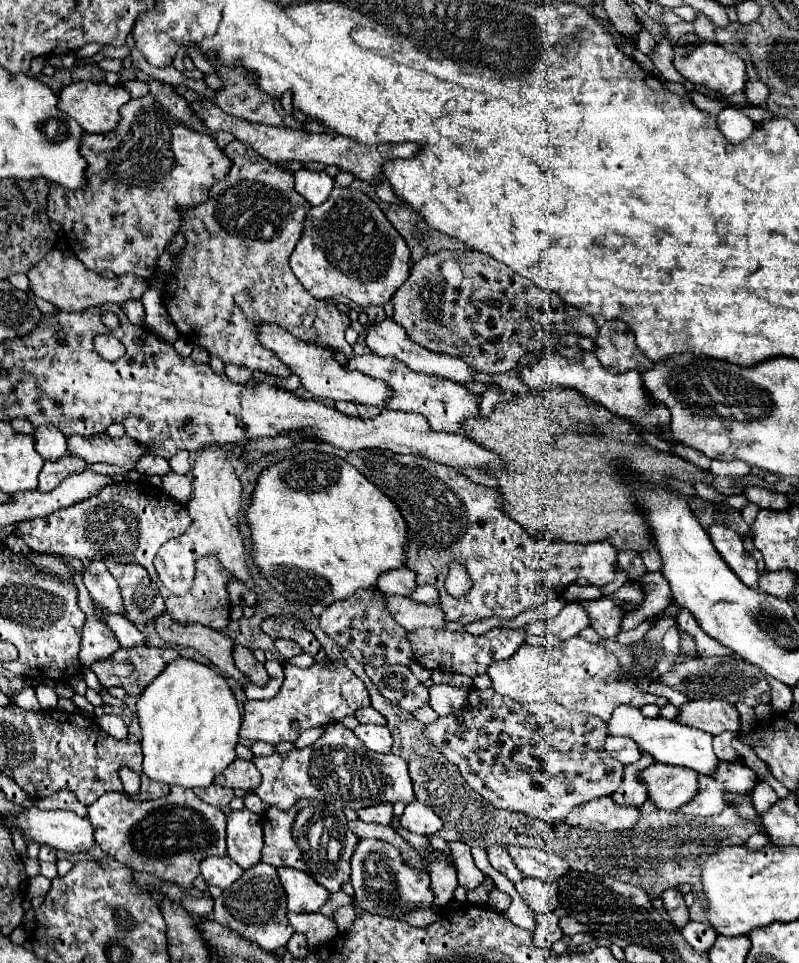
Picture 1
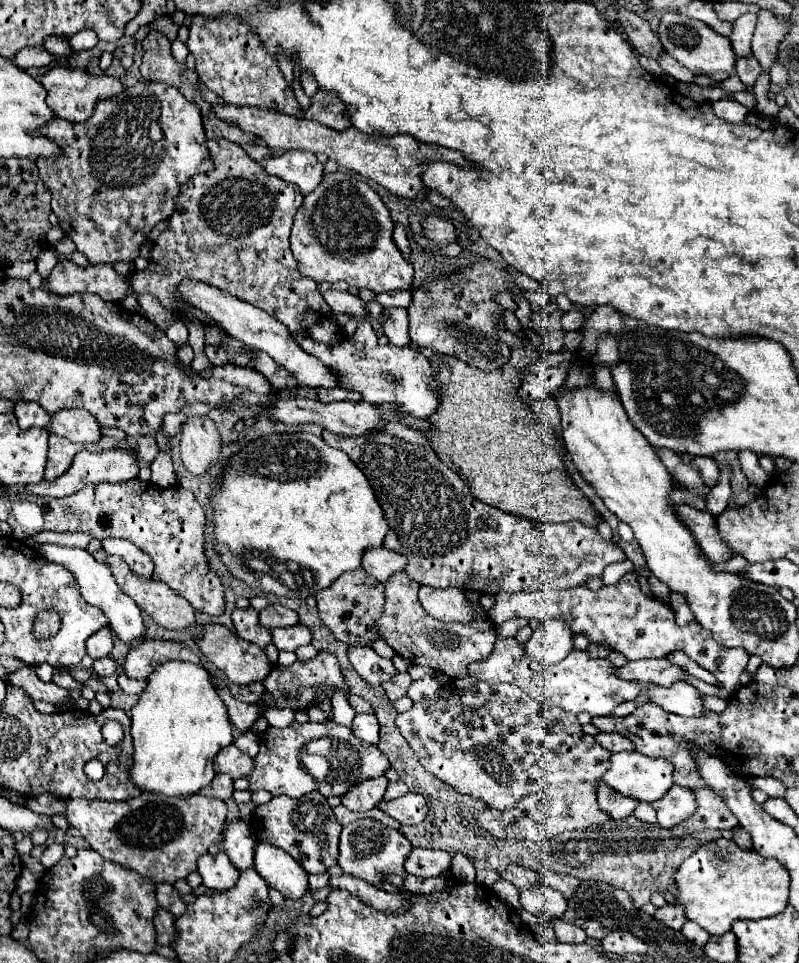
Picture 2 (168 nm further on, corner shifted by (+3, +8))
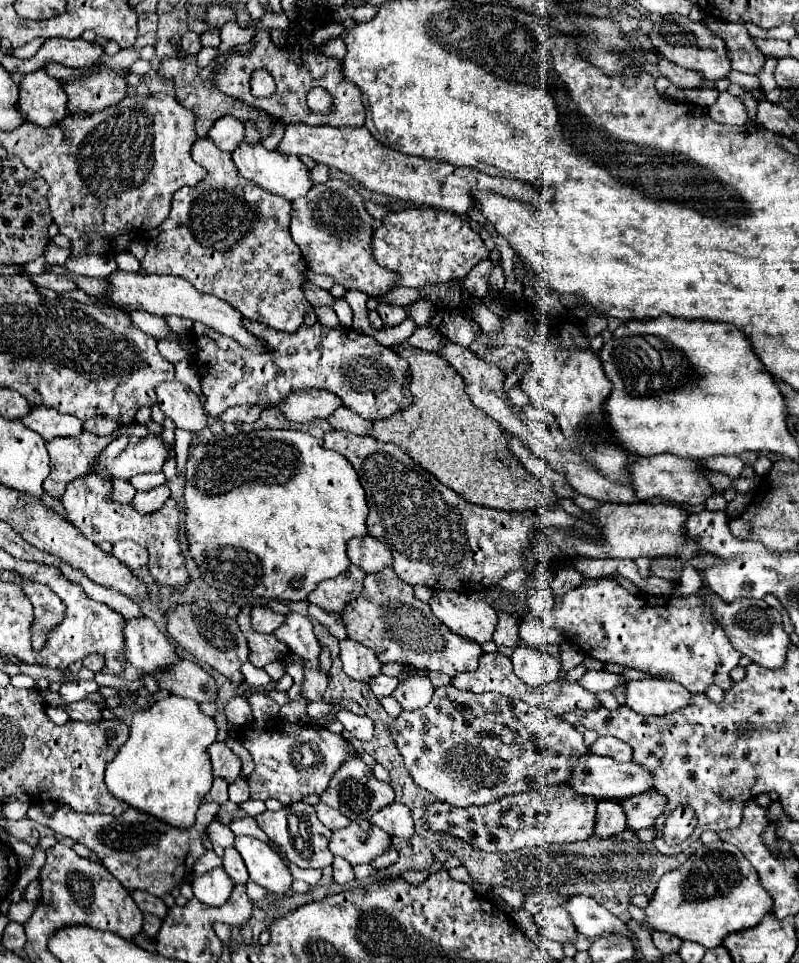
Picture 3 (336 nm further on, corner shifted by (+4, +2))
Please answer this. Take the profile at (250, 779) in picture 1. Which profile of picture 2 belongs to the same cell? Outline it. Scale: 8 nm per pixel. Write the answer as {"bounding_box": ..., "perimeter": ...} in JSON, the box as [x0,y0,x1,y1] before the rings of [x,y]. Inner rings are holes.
{"bounding_box":[214,744,254,780],"perimeter":[[[234,744],[230,746],[224,746],[218,754],[216,754],[216,760],[214,760],[214,770],[220,774],[228,774],[232,776],[234,780],[236,778],[242,778],[242,776],[248,776],[252,770],[254,770],[254,762],[248,754],[240,752]]]}

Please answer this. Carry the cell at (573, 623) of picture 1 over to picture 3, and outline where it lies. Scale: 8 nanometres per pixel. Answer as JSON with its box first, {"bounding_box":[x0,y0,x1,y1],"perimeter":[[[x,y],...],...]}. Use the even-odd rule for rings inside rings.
{"bounding_box":[511,646,561,686],"perimeter":[[[519,646],[511,660],[515,674],[531,686],[545,686],[547,682],[557,680],[561,674],[561,660],[557,656],[547,656],[537,648]]]}

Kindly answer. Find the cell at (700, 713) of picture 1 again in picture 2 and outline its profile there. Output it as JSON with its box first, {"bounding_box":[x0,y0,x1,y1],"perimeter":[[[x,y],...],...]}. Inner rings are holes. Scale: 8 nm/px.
{"bounding_box":[646,682,704,716],"perimeter":[[[674,682],[672,686],[650,686],[646,690],[646,696],[652,704],[660,706],[666,712],[680,714],[680,716],[700,716],[704,714],[704,704],[702,696],[698,694],[696,688],[684,684],[684,682]]]}

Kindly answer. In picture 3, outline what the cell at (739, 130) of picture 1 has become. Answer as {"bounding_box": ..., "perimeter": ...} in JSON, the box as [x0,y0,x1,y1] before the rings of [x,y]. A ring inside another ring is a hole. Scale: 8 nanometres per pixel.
{"bounding_box":[709,92,747,126],"perimeter":[[[721,92],[717,102],[709,108],[709,116],[719,124],[735,124],[743,126],[747,122],[747,110],[739,102],[737,96],[731,96],[729,92]]]}

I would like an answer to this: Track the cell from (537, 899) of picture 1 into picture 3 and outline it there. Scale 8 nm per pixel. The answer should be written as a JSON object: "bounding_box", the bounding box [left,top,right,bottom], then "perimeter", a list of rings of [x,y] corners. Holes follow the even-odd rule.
{"bounding_box":[535,906,577,942],"perimeter":[[[563,906],[555,908],[543,908],[537,916],[535,922],[539,926],[539,932],[547,940],[555,942],[565,942],[565,940],[575,940],[577,932],[575,926],[571,926],[571,918]]]}

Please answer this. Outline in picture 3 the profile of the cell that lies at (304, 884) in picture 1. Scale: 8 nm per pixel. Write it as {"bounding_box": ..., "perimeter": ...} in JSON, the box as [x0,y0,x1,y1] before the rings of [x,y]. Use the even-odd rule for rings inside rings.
{"bounding_box":[235,836,293,894],"perimeter":[[[241,836],[235,840],[235,848],[239,850],[249,870],[249,878],[255,884],[273,894],[285,894],[291,888],[293,876],[289,872],[289,866],[269,844],[253,836]]]}

